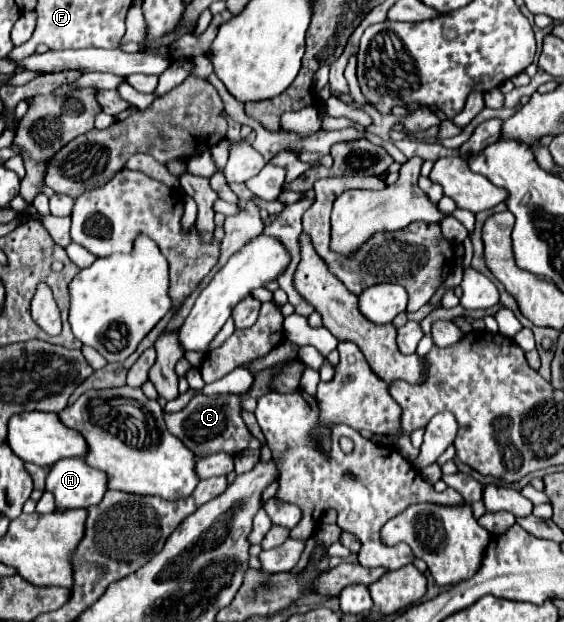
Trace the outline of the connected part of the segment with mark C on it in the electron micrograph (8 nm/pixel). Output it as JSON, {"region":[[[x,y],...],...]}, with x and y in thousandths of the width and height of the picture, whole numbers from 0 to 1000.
{"region":[[[344,635],[337,648],[316,664],[294,664],[294,686],[298,693],[316,703],[348,735],[365,735],[379,728],[404,728],[418,732],[433,722],[465,722],[465,712],[433,686],[426,670],[426,648],[429,638],[422,635]]]}

